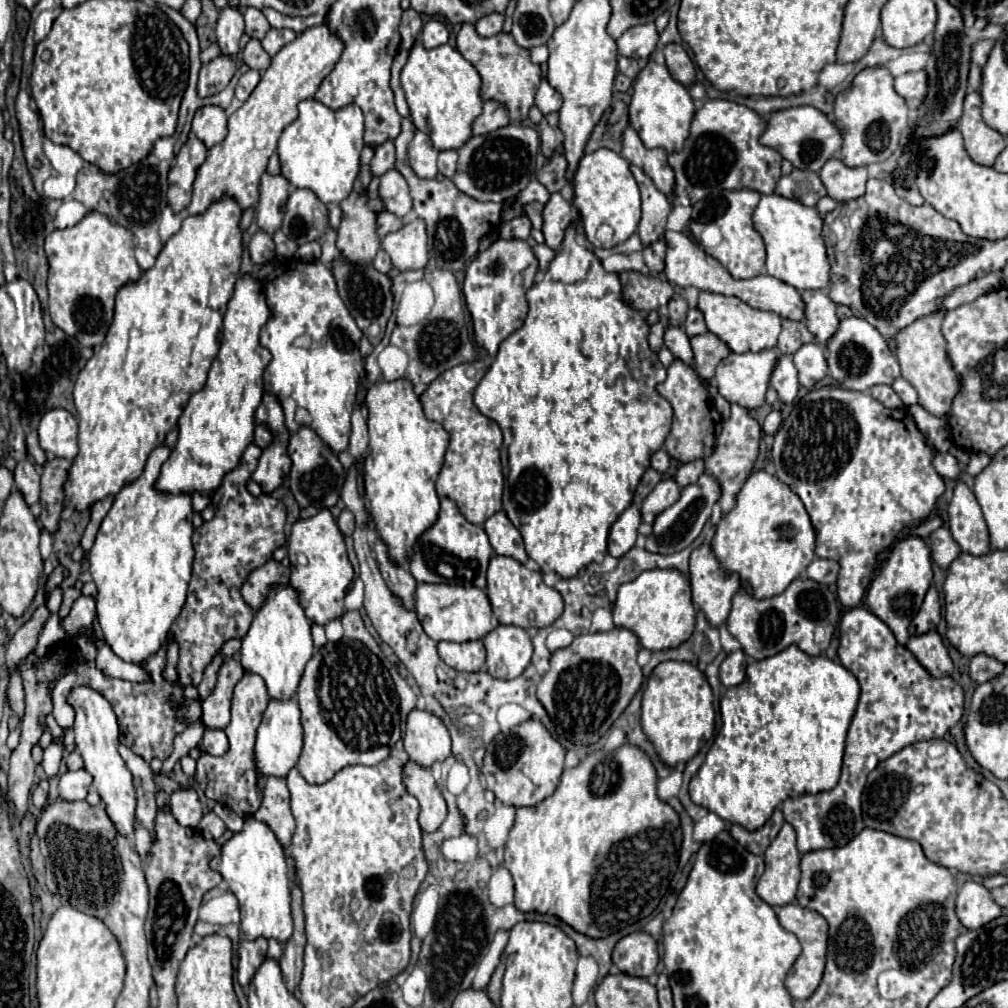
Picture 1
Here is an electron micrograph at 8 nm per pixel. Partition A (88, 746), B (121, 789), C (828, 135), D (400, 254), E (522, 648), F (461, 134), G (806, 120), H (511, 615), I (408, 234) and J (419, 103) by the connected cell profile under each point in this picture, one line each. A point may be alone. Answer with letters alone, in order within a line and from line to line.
A B
C G
D I
E
F J
H

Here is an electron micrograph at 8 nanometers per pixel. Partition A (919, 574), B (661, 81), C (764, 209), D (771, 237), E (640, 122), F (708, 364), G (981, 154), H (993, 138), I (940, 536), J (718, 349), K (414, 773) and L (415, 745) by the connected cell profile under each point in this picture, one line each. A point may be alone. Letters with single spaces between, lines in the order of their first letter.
A
B E
C D
F J
G H
I
K
L

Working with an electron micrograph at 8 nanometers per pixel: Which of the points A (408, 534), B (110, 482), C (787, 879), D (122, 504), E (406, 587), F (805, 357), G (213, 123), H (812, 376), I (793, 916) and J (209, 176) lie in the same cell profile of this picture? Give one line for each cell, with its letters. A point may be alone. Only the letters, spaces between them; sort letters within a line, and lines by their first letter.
A
B
C
D
E
F H
G
I
J

